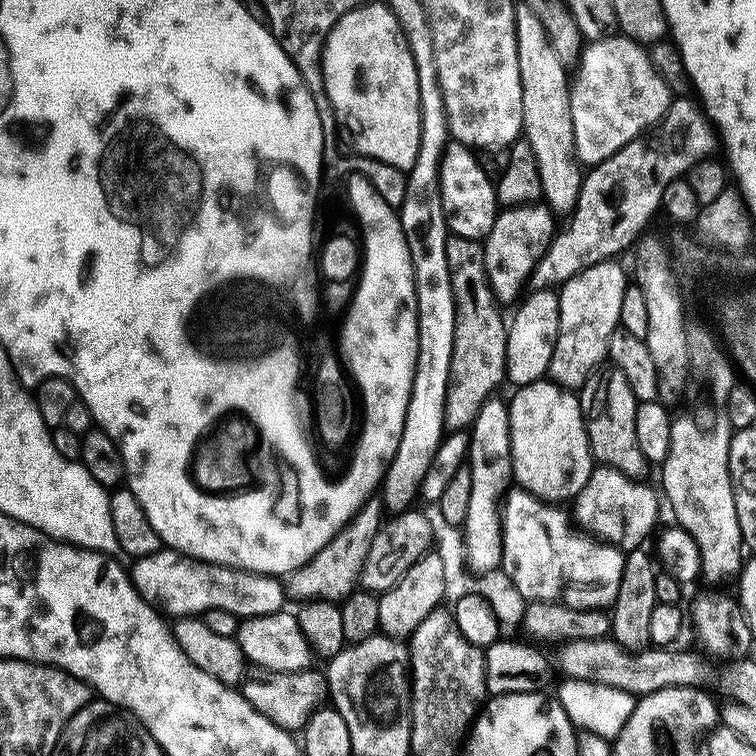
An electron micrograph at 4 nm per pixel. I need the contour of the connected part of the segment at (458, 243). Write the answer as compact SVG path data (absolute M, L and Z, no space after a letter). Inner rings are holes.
M449 235L446 242L446 262L456 313L448 389L444 402L444 427L448 430L464 430L475 422L478 410L482 410L484 403L493 399L495 392L492 391L500 383L505 383L508 329L505 317L504 320L500 317L501 309L484 277L481 241Z

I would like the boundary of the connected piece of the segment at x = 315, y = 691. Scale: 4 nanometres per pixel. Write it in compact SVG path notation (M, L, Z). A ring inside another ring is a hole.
M253 667L251 671L245 675L242 681L242 691L246 702L250 702L250 706L254 706L254 710L258 710L258 714L262 714L270 722L277 724L279 728L285 728L287 732L293 734L299 733L307 726L308 720L329 699L328 677L323 671L312 672L313 670L305 670L302 672L275 672L274 670L266 670L265 668Z

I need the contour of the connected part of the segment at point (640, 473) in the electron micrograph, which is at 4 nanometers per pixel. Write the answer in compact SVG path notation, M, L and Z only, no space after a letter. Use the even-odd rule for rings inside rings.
M611 366L601 367L588 377L578 395L593 461L605 468L618 470L630 480L643 481L650 465L642 450L638 450L638 434L634 430L638 401L634 390L630 390L630 382L626 382L626 374Z

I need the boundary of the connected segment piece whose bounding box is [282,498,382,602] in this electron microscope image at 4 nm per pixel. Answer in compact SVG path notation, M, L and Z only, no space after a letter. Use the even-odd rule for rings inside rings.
M372 498L363 504L329 544L322 546L322 550L313 554L302 567L283 577L285 597L289 601L300 600L299 602L343 602L351 592L357 591L366 554L370 554L370 546L382 527L380 512L382 513L382 504L379 499Z

